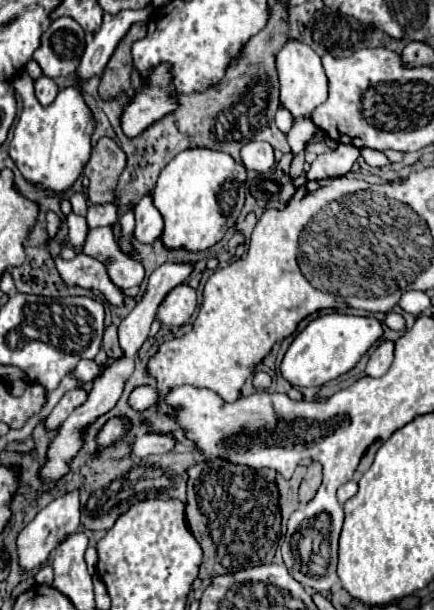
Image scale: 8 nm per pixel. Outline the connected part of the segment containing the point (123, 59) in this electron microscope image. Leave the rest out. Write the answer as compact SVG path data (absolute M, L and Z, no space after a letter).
M133 23L127 35L119 41L113 57L109 59L107 67L103 69L101 83L99 83L99 95L103 99L115 97L121 91L129 89L131 85L131 73L133 73L133 59L131 59L131 45L145 37L145 23Z

